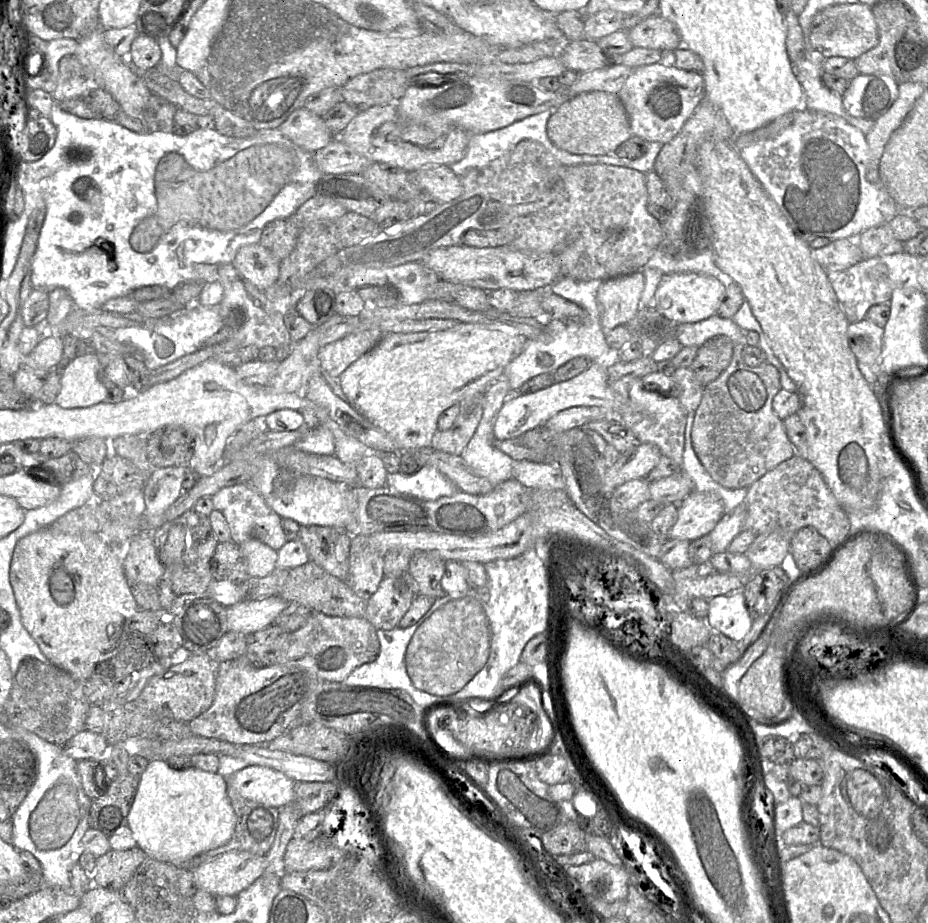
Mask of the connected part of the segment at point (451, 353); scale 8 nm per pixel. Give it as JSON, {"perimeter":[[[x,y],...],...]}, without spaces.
{"perimeter":[[[460,323],[441,331],[388,333],[338,380],[348,402],[394,441],[399,454],[430,447],[442,412],[475,394],[485,393],[503,375],[506,366],[521,354],[529,339],[510,325],[501,323]]]}

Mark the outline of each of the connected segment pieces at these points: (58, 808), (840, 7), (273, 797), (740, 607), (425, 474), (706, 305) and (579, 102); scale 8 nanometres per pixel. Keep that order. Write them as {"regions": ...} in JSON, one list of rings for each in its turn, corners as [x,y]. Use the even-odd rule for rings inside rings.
{"regions":[[[[21,727],[9,728],[16,732],[31,748],[39,763],[38,775],[27,796],[14,813],[13,846],[19,851],[27,851],[34,855],[41,864],[45,886],[56,886],[72,891],[69,871],[79,861],[84,851],[82,837],[90,828],[89,813],[92,800],[85,794],[77,772],[77,761],[66,755],[60,745],[50,743],[36,734]]],[[[836,4],[819,11],[812,20],[806,36],[808,45],[825,58],[856,59],[874,48],[879,42],[878,27],[872,7],[865,4]]],[[[250,765],[226,780],[242,797],[266,806],[280,809],[295,801],[296,782],[267,766]]],[[[742,590],[719,595],[708,601],[707,625],[738,643],[750,631],[750,616]]],[[[424,465],[414,474],[387,473],[386,485],[398,492],[423,500],[436,500],[451,496],[457,487],[431,465]]],[[[700,273],[665,274],[655,292],[652,307],[677,324],[699,322],[717,313],[725,288],[726,281]]],[[[593,91],[582,93],[553,111],[547,124],[549,140],[557,148],[577,155],[606,155],[633,134],[628,115],[617,94]]]]}

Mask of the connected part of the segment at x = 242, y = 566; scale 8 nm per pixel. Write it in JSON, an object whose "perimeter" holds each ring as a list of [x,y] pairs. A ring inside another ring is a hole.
{"perimeter":[[[232,541],[219,542],[211,559],[213,580],[228,580],[242,584],[249,577],[247,560],[240,545]]]}

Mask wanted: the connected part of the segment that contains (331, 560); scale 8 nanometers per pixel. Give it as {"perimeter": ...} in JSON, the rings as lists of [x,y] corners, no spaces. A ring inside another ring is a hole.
{"perimeter":[[[300,526],[298,540],[307,549],[310,561],[322,567],[336,578],[346,581],[349,572],[351,534],[326,526]]]}

